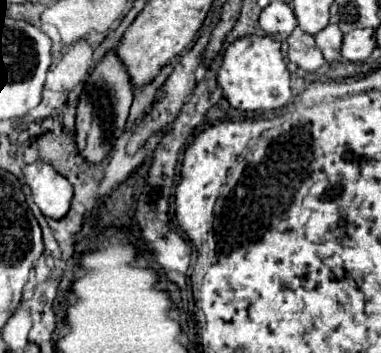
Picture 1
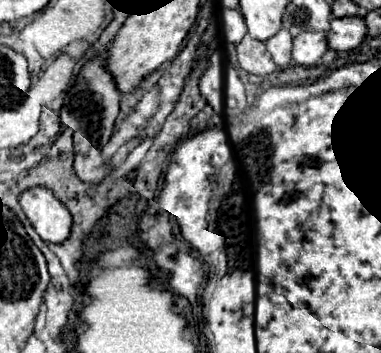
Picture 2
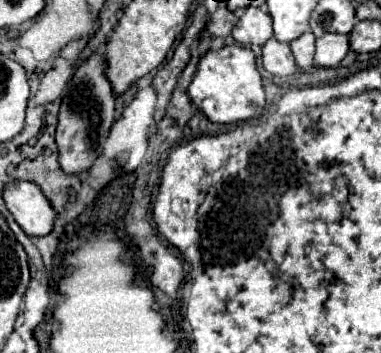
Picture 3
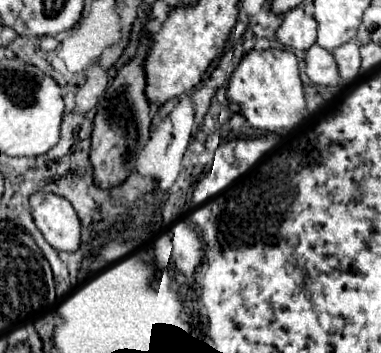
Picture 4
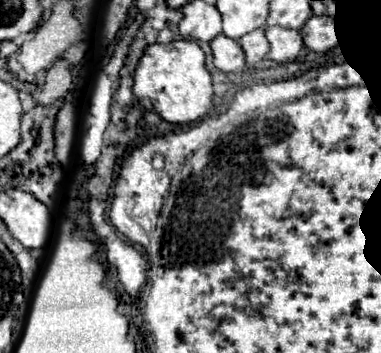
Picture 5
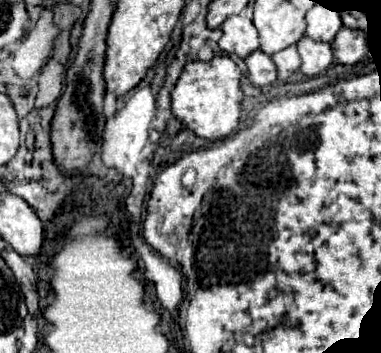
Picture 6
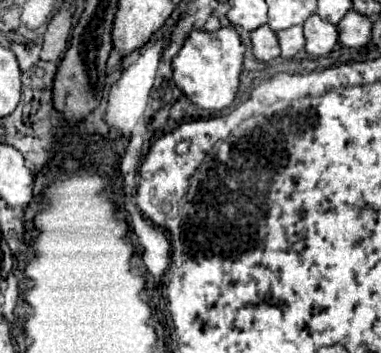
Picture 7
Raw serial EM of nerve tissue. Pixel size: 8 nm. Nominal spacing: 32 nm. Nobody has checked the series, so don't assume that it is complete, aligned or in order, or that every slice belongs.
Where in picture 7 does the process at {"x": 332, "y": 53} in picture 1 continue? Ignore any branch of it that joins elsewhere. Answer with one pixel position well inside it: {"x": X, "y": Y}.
{"x": 291, "y": 41}

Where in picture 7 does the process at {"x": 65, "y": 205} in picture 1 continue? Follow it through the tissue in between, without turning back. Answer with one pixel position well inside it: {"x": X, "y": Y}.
{"x": 3, "y": 166}

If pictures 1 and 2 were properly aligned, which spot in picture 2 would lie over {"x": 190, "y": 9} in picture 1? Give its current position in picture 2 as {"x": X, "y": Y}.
{"x": 176, "y": 18}

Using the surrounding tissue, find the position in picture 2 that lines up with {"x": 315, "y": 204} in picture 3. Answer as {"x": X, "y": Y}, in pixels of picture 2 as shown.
{"x": 286, "y": 202}

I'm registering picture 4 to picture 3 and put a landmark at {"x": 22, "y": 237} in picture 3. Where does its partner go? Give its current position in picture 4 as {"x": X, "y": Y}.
{"x": 51, "y": 255}

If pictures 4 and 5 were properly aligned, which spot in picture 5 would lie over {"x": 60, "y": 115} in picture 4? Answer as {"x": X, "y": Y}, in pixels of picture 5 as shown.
{"x": 18, "y": 117}

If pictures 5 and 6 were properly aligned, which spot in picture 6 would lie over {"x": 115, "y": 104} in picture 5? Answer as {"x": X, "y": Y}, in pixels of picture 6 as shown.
{"x": 154, "y": 123}

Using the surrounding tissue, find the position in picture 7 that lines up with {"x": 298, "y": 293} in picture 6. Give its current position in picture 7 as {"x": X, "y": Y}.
{"x": 283, "y": 272}

